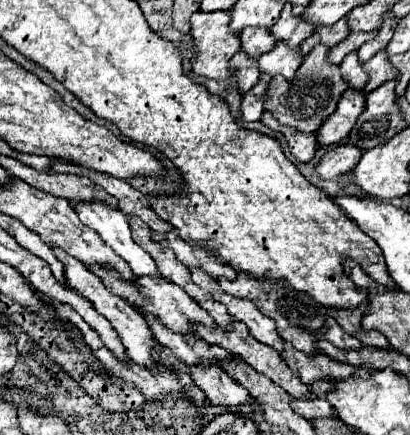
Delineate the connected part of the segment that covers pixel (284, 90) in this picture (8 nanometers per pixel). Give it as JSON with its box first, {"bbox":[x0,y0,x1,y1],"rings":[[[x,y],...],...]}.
{"bbox":[264,46,348,132],"rings":[[[314,46],[312,52],[302,60],[300,68],[296,70],[296,76],[292,80],[284,80],[282,76],[274,78],[266,90],[266,98],[264,98],[264,110],[272,112],[272,116],[286,126],[292,126],[300,132],[316,132],[318,124],[322,124],[322,120],[326,116],[330,116],[330,112],[334,112],[336,104],[338,104],[338,96],[342,96],[342,92],[348,88],[348,84],[342,80],[338,66],[330,64],[326,60],[328,48],[322,46]]]}

